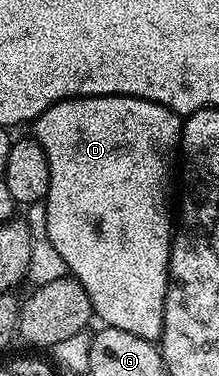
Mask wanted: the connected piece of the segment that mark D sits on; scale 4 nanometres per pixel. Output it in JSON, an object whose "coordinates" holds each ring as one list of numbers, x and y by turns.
{"coordinates":[[113,94,111,96,93,96,91,98,67,98,64,102,55,102,50,108,46,108,46,112,42,112,37,116,35,122,31,123,30,130,34,135,34,140,46,152,46,160,50,164,50,188,48,189,48,197,44,202,46,208,46,232,50,244,54,244,54,248,58,251,58,256,62,256,62,260,66,260,68,265,68,274,76,278,82,284,82,288,86,288,86,296,90,296,90,304,92,305,93,315,97,319,101,318,104,326,113,326,114,328,122,328,122,332,134,332,134,336,142,336,142,340,147,342,156,342,162,336,162,320,164,319,164,301,166,300,166,292,168,291,168,261,170,260,170,252,172,251,172,235,174,227,172,227,172,218,174,222,174,214,168,211,168,193,172,190,172,161,177,161,178,147,180,144,180,132,182,129,181,115,175,114,169,106,163,106,157,102,151,102,145,98,129,98,123,94]]}

